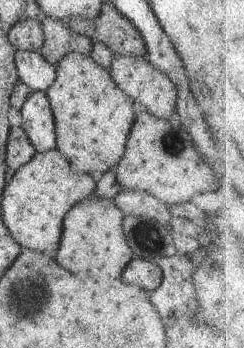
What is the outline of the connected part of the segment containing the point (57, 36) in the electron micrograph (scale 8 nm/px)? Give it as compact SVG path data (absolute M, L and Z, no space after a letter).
M42 17L45 41L40 50L41 55L51 64L57 62L70 53L82 53L90 55L93 42L78 33L58 19Z

